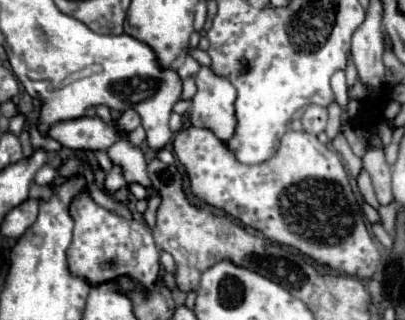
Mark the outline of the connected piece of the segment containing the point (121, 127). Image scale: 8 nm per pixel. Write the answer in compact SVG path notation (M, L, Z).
M127 109L109 125L103 123L99 117L61 121L51 127L49 137L57 139L63 147L73 151L105 151L119 139L119 131L133 131L139 125L139 113L135 109Z

